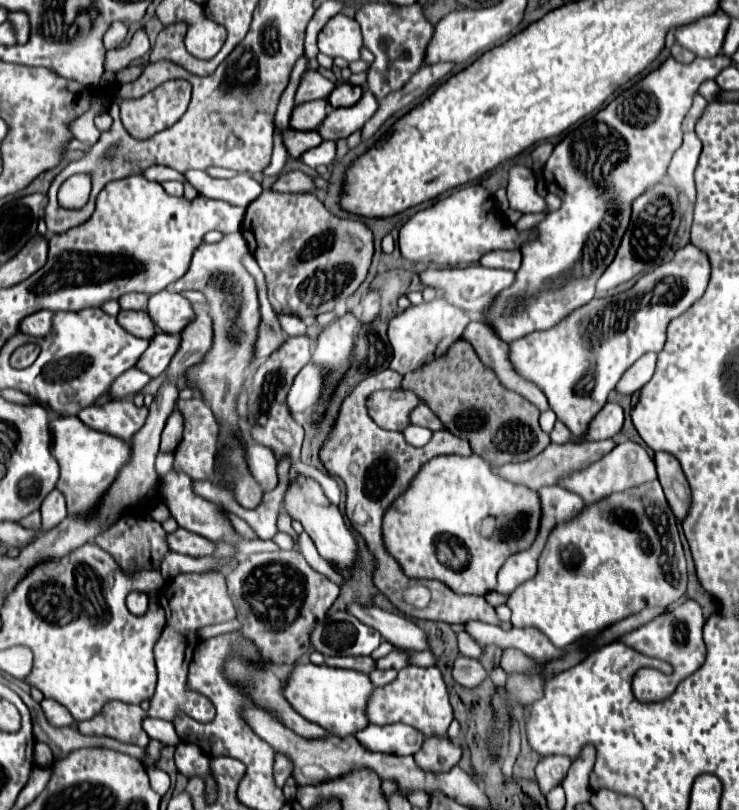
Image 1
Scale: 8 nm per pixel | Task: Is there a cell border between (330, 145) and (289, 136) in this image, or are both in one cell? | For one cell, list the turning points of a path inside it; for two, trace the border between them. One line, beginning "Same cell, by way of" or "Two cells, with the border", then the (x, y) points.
Two cells, with the border (300, 159), (304, 152), (307, 152), (308, 150), (317, 147), (317, 145), (320, 145), (323, 142), (323, 140)

